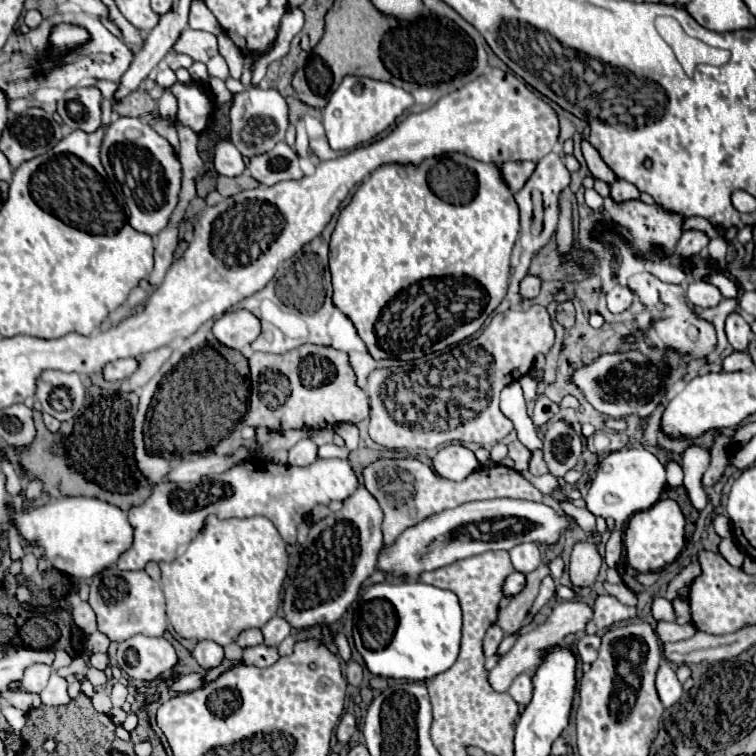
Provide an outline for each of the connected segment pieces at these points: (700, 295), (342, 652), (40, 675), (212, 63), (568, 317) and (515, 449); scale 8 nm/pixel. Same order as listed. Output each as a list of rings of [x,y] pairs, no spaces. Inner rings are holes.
[[[693,280],[687,288],[687,298],[697,308],[711,308],[711,306],[717,306],[723,296],[711,282]]]
[[[337,634],[335,636],[335,646],[337,646],[337,652],[341,656],[343,662],[351,662],[351,648],[347,644],[347,638],[343,634]]]
[[[33,664],[33,666],[29,666],[25,670],[25,674],[23,674],[23,680],[21,680],[23,690],[39,694],[47,686],[49,674],[51,674],[51,668],[45,666],[45,664]]]
[[[220,54],[214,56],[207,62],[207,70],[209,72],[217,72],[217,76],[221,76],[221,80],[225,80],[229,76],[227,62]]]
[[[563,302],[557,306],[557,322],[565,328],[571,328],[571,324],[575,324],[575,308],[571,302]]]
[[[515,440],[513,445],[508,445],[508,456],[514,461],[514,469],[518,472],[527,470],[532,453],[519,442]]]

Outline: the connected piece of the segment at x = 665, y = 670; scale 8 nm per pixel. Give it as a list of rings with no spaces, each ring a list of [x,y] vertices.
[[[667,660],[661,662],[661,668],[657,672],[657,692],[659,692],[665,708],[673,706],[681,698],[681,692],[683,692],[681,682],[677,680],[677,674]]]

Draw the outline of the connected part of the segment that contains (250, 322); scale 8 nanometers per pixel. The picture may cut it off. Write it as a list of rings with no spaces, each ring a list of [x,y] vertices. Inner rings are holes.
[[[233,310],[223,314],[219,320],[213,324],[213,334],[215,338],[235,350],[241,350],[243,346],[251,344],[261,332],[261,324],[255,314],[249,310]]]

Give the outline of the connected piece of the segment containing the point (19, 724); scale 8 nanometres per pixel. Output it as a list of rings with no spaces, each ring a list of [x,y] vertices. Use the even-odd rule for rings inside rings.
[[[3,706],[3,716],[7,718],[7,722],[9,722],[9,726],[13,728],[13,734],[17,736],[17,740],[19,740],[19,748],[23,748],[23,736],[21,736],[21,728],[25,726],[25,712],[21,712],[21,710],[17,710],[17,708],[13,708],[13,706]]]

